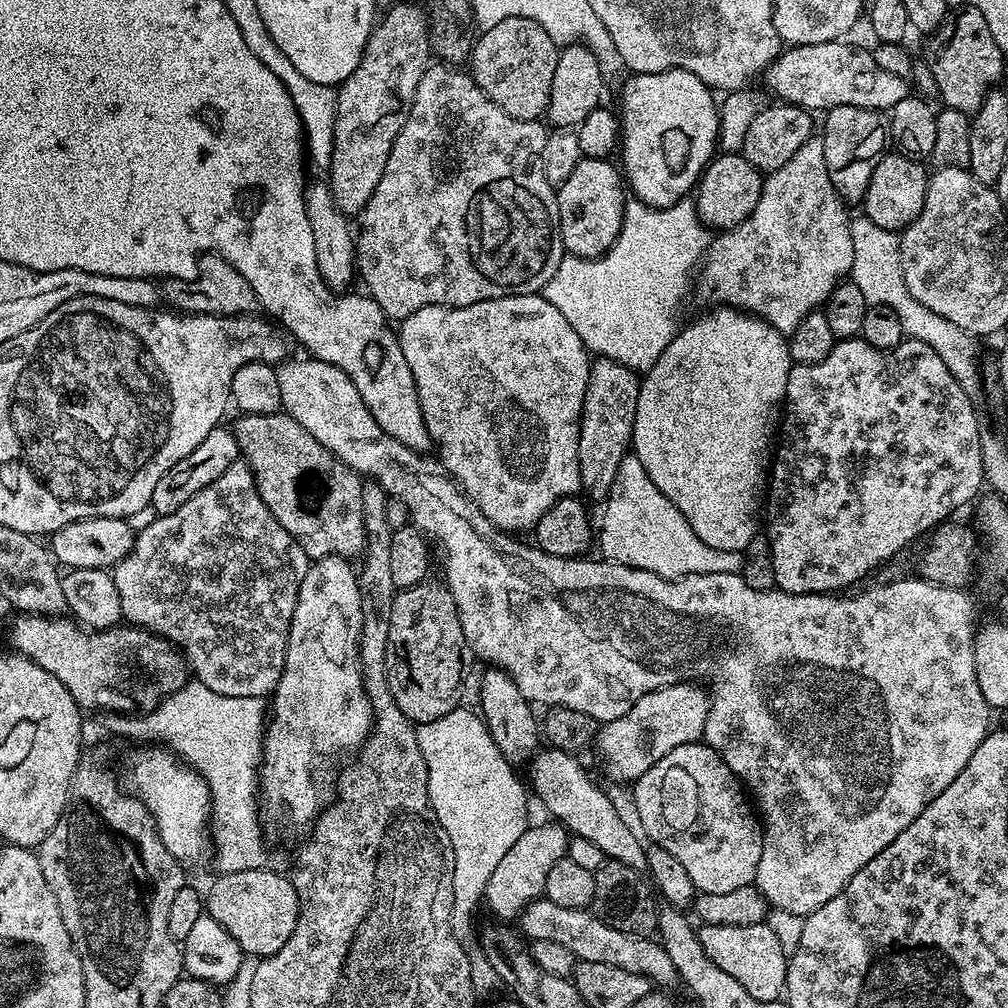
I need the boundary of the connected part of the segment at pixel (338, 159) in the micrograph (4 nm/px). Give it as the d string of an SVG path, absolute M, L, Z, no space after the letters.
M396 2L375 21L354 74L350 74L350 78L343 80L336 88L334 154L326 169L326 183L334 194L338 210L342 210L345 216L359 217L370 202L374 190L378 190L382 170L386 170L386 158L390 158L390 150L394 146L394 138L398 138L402 126L406 126L418 82L422 82L422 74L426 74L433 56L432 43L428 41L427 11L416 4Z

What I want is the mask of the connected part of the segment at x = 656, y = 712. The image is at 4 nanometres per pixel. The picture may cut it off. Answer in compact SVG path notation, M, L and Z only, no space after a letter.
M696 682L675 684L642 694L622 718L601 723L595 733L594 747L604 763L605 774L612 780L634 782L642 778L654 762L666 758L670 750L703 741L711 705L709 693Z

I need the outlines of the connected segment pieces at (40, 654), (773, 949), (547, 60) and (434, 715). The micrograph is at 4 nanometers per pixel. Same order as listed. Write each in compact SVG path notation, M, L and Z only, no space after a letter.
M27 614L13 615L8 626L8 640L16 647L13 649L42 666L42 670L54 674L54 678L58 678L58 682L62 682L62 686L70 690L70 698L74 698L74 702L82 710L105 708L105 713L108 714L153 712L167 696L182 690L190 680L190 669L184 653L175 644L146 628L117 626L89 630L72 618Z
M767 922L754 926L718 926L706 924L699 929L702 950L714 962L714 966L726 970L758 1002L774 1002L785 995L784 983L788 973L789 953L778 942L778 934L770 930Z
M506 18L483 29L475 37L470 57L471 78L482 94L486 94L494 106L502 106L510 118L540 120L548 111L550 90L554 86L554 66L558 66L560 57L556 42L530 18Z
M429 578L418 586L397 591L394 606L390 610L390 634L386 638L386 674L394 702L398 702L398 710L402 710L402 714L406 714L406 718L417 725L434 722L458 707L461 703L460 687L464 684L468 663L474 660L472 648L466 642L466 634L462 634L462 622L458 618L454 598L447 584L436 580Z

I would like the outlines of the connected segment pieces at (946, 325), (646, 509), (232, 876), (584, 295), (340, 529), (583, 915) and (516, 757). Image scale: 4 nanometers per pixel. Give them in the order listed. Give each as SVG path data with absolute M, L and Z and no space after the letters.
M867 218L852 220L850 238L854 238L854 266L850 278L854 286L862 290L869 306L878 304L894 310L902 322L905 337L918 342L926 342L946 362L946 370L954 374L954 378L963 386L965 392L975 393L980 384L980 368L976 365L977 337L966 330L954 326L954 322L946 322L942 314L934 314L934 310L926 310L914 294L906 286L906 278L902 270L902 254L900 253L900 237L890 230L882 230L882 226L874 226Z
M635 454L625 456L622 466L618 466L616 481L612 483L611 493L603 505L604 517L598 520L598 548L599 555L603 559L611 560L614 564L625 564L631 568L641 568L647 572L653 572L659 576L675 578L677 576L689 576L695 572L740 572L744 566L743 552L721 552L714 546L706 546L698 534L686 522L682 510L662 494L650 482L650 474L642 470L642 462L638 462Z
M271 867L237 872L220 872L217 880L206 888L206 912L240 943L246 956L273 956L290 942L294 926L298 922L300 903L291 879L280 872L271 872Z
M632 198L624 205L624 221L620 237L602 256L587 260L581 256L566 254L550 282L542 290L542 295L565 316L566 322L578 330L584 347L589 353L599 354L618 362L622 366L643 374L658 362L672 337L678 331L676 315L684 295L694 284L694 273L704 259L710 243L710 229L703 224L696 212L696 205L685 198L668 208L652 208L638 199Z
M283 411L273 416L240 414L237 417L231 430L244 463L256 479L258 494L270 514L299 542L309 561L315 562L324 556L359 557L364 550L364 480L359 474L330 454L314 434L302 430Z
M547 898L532 900L519 915L518 928L529 941L558 942L566 946L566 950L570 950L577 961L606 962L606 966L618 966L618 970L646 977L660 990L672 990L678 984L674 962L670 962L670 954L666 954L659 939L622 934L622 930L606 926L606 922L583 908L558 906L558 903Z
M488 666L485 669L480 676L478 712L483 717L484 724L488 727L489 734L497 744L498 750L513 766L520 766L524 759L525 763L535 756L542 744L542 724L538 716L536 720L537 709L532 701L524 697L522 690L514 686L514 678L510 678L510 674L506 674L495 666Z

